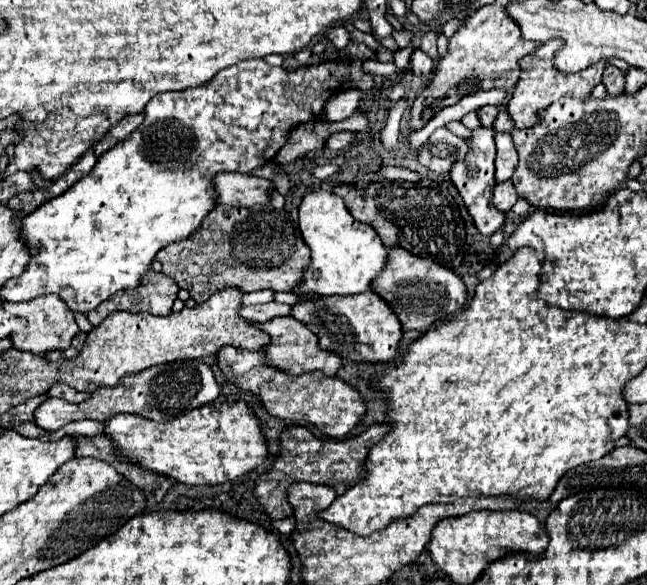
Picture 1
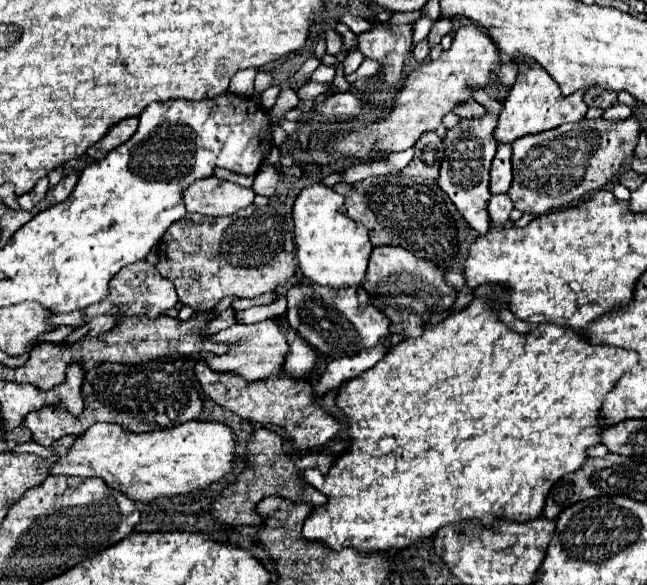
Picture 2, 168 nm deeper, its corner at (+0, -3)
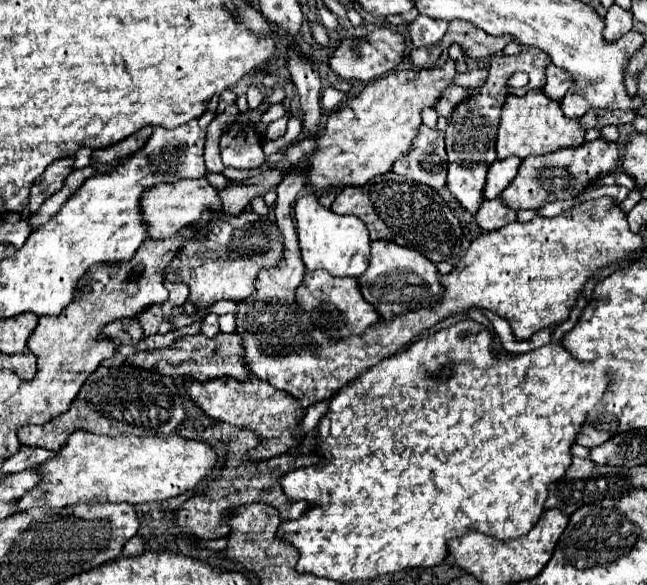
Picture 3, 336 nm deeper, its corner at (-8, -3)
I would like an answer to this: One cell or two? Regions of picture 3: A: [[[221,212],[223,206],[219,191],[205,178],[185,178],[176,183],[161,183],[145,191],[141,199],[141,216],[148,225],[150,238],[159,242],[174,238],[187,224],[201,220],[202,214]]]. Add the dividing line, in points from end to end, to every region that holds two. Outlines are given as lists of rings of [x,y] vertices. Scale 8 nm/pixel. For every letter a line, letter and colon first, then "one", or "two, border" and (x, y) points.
A: one

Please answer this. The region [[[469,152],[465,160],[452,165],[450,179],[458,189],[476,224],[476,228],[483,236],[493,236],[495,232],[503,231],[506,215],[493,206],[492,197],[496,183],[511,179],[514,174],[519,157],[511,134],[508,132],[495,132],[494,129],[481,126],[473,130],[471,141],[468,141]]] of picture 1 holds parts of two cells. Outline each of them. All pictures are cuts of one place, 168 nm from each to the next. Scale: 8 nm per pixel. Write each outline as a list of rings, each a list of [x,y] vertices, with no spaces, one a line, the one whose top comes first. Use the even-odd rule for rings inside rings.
[[[485,126],[479,127],[478,130],[473,130],[471,141],[468,141],[469,152],[466,159],[454,163],[449,173],[450,179],[455,188],[458,189],[459,195],[464,199],[466,208],[468,208],[476,228],[485,237],[493,236],[495,232],[503,231],[507,218],[507,213],[498,211],[492,202],[493,191],[496,187],[495,157],[497,148],[494,136],[494,129],[485,128]]]
[[[495,132],[494,136],[497,153],[495,157],[496,183],[511,179],[519,157],[511,134]]]

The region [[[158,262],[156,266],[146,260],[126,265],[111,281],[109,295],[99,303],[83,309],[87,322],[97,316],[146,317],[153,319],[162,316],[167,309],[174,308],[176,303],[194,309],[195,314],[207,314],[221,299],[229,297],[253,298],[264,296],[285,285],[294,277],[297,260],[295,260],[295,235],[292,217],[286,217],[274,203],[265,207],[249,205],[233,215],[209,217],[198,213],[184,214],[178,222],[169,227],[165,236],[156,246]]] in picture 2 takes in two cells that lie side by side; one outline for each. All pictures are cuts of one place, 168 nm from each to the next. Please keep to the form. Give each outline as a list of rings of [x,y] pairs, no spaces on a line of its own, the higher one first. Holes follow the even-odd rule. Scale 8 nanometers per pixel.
[[[274,203],[265,207],[249,205],[233,215],[209,217],[198,213],[184,214],[178,222],[169,227],[165,236],[156,246],[158,262],[156,270],[174,284],[178,301],[194,309],[195,314],[207,314],[221,299],[229,297],[253,298],[264,296],[285,285],[294,277],[297,260],[295,260],[295,235],[292,217],[286,217]]]
[[[146,260],[126,265],[111,281],[109,281],[109,295],[99,303],[95,303],[83,309],[87,322],[97,316],[146,317],[153,319],[162,316],[167,309],[174,308],[178,303],[178,297],[174,284],[156,270]]]

